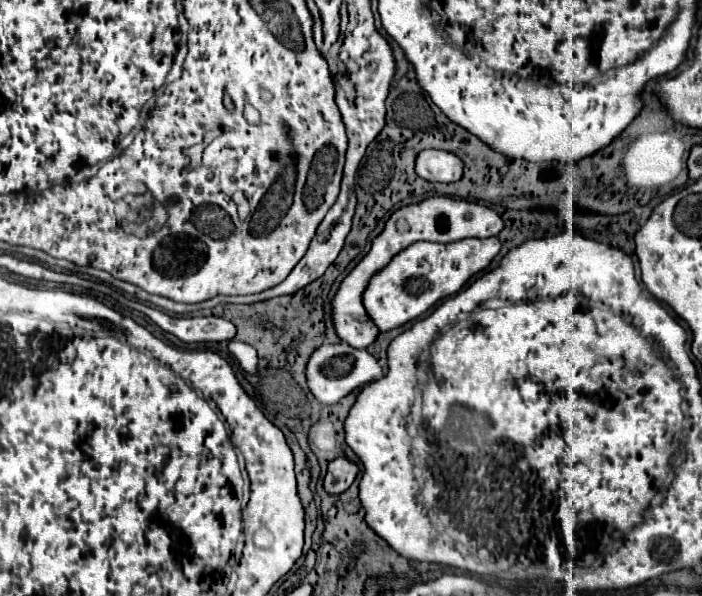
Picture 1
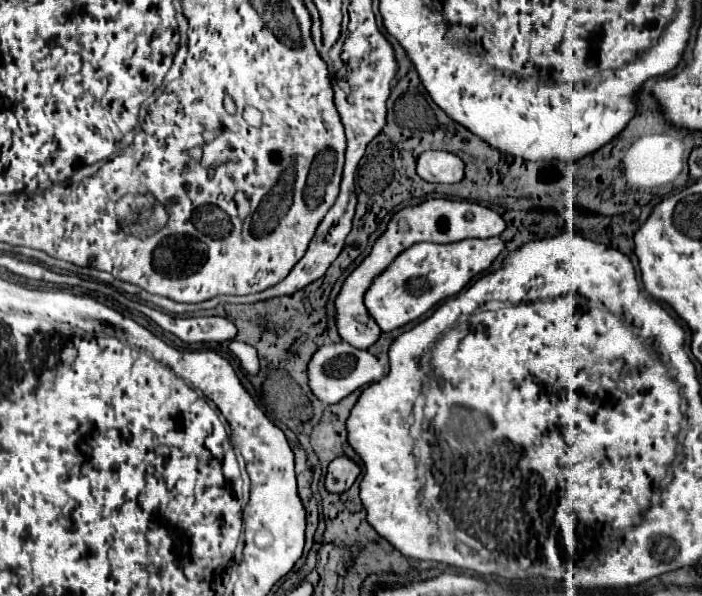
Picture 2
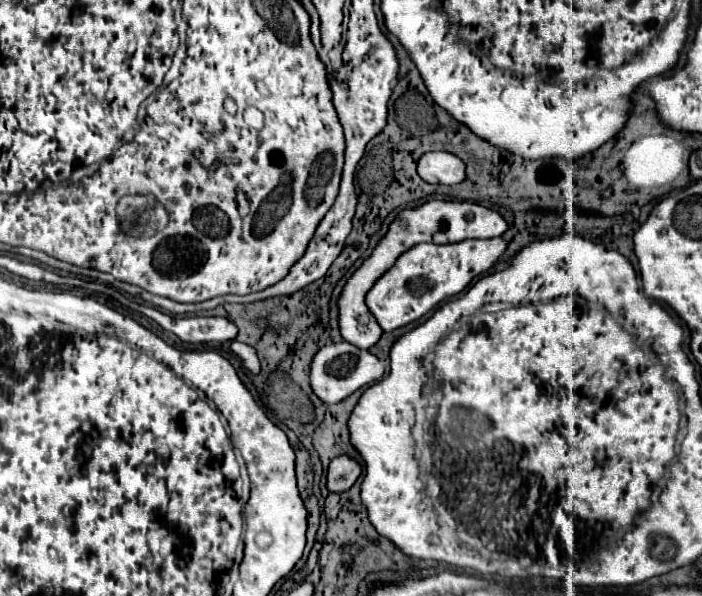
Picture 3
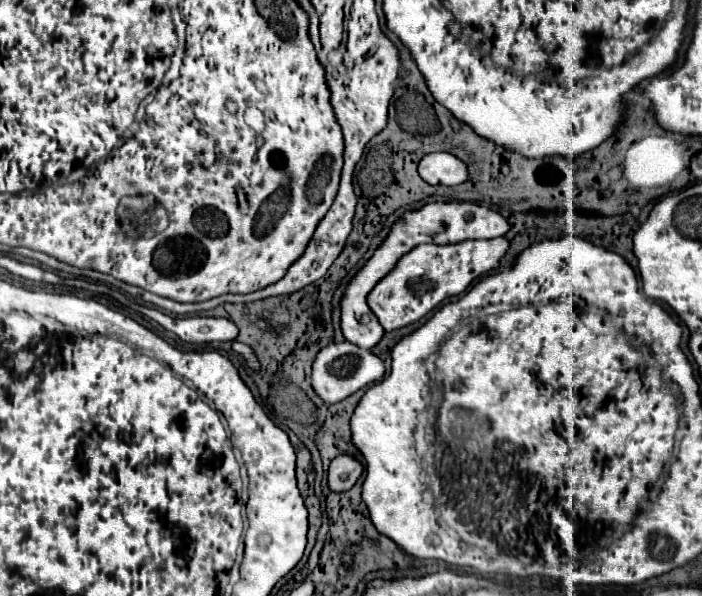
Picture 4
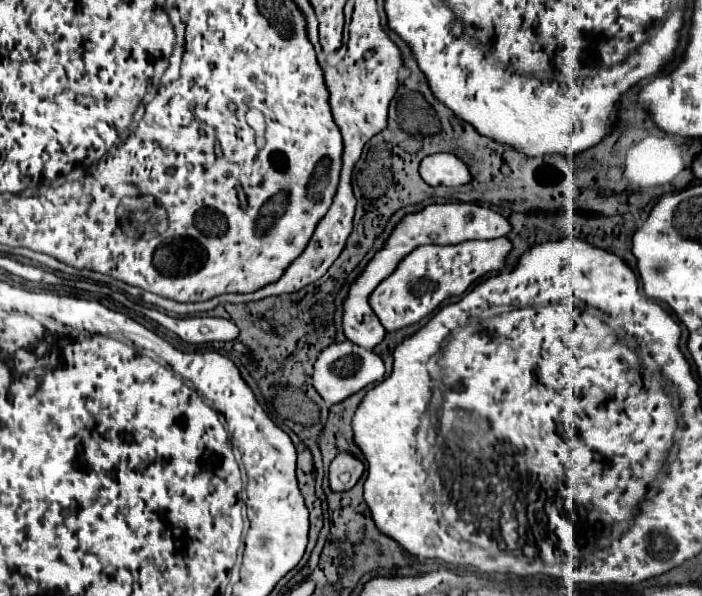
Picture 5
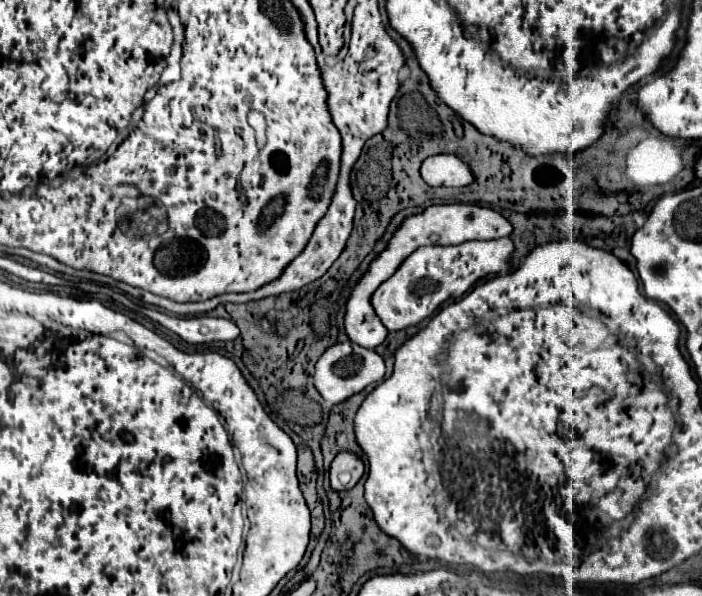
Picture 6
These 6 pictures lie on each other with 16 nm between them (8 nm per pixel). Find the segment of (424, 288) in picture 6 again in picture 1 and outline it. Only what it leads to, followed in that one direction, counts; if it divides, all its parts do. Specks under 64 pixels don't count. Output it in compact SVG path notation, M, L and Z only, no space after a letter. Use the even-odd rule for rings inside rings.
M466 238L450 244L416 242L396 254L394 260L370 280L364 292L366 312L382 332L404 326L406 322L420 318L446 296L458 294L474 274L490 266L500 250L502 242L498 238Z

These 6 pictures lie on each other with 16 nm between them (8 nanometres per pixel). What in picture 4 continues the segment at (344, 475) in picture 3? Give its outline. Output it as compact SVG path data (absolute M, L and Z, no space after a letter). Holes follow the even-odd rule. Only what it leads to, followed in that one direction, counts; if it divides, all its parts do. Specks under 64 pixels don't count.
M340 454L330 464L328 486L332 492L346 492L356 484L362 472L364 472L364 466L354 456Z

